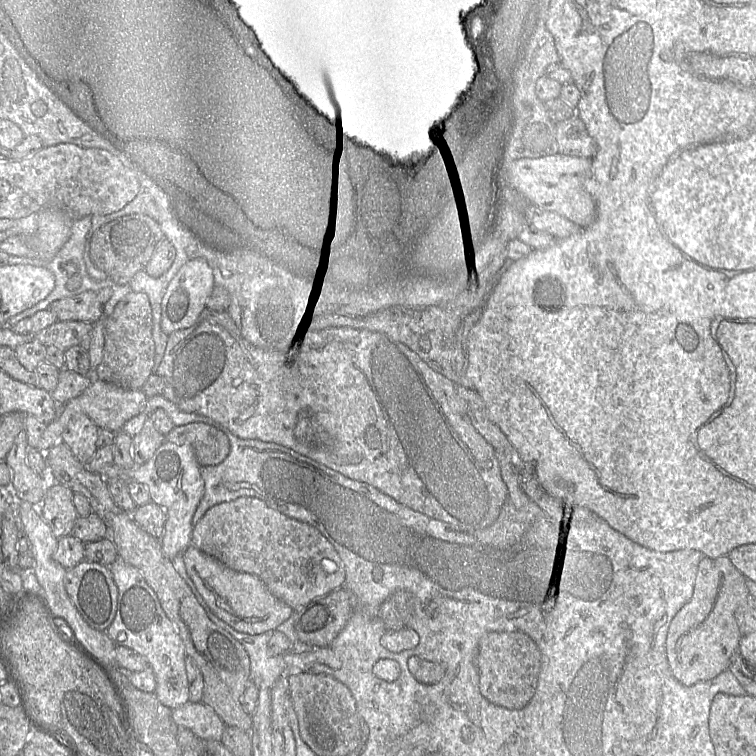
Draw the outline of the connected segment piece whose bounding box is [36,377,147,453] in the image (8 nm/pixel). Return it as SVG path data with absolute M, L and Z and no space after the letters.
M93 377L91 384L77 397L71 399L63 406L58 406L58 416L48 423L38 444L37 450L46 453L54 444L60 441L61 434L70 419L76 414L87 415L98 428L111 432L121 431L122 425L131 417L144 411L147 397L141 390L126 390L115 384L105 382Z

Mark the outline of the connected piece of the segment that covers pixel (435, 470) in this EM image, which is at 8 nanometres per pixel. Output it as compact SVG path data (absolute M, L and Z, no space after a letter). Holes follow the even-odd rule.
M202 311L198 320L189 328L168 335L163 359L156 372L164 381L162 395L180 410L208 417L242 439L258 439L280 444L313 459L342 475L373 486L399 503L440 520L452 528L472 532L492 524L507 498L507 488L500 473L499 461L493 446L473 426L467 414L466 402L457 393L457 384L431 368L415 352L387 335L366 329L351 327L324 327L318 331L296 331L287 339L268 348L252 345L245 340L227 311ZM308 409L319 425L333 440L333 447L317 446L312 440L302 440L295 435L299 413Z

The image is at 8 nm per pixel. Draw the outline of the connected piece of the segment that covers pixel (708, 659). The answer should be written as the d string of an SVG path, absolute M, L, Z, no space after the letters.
M727 555L717 558L704 556L699 565L695 579L694 591L691 599L676 613L670 622L667 637L666 637L666 656L668 665L675 678L685 686L693 685L699 681L710 680L715 678L721 672L728 669L731 656L738 650L739 642L742 634L739 630L738 623L735 617L735 612L742 604L749 603L749 591L745 583L744 575L733 565Z

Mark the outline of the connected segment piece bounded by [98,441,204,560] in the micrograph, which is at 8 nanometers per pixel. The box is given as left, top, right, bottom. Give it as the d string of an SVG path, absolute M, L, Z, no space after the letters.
M164 441L144 464L128 469L112 464L107 466L107 469L101 468L98 474L105 480L119 479L125 483L138 482L147 487L150 500L162 507L166 514L163 535L159 540L165 557L172 560L176 555L183 554L191 545L192 518L203 496L204 482L201 477L201 466L190 445Z

